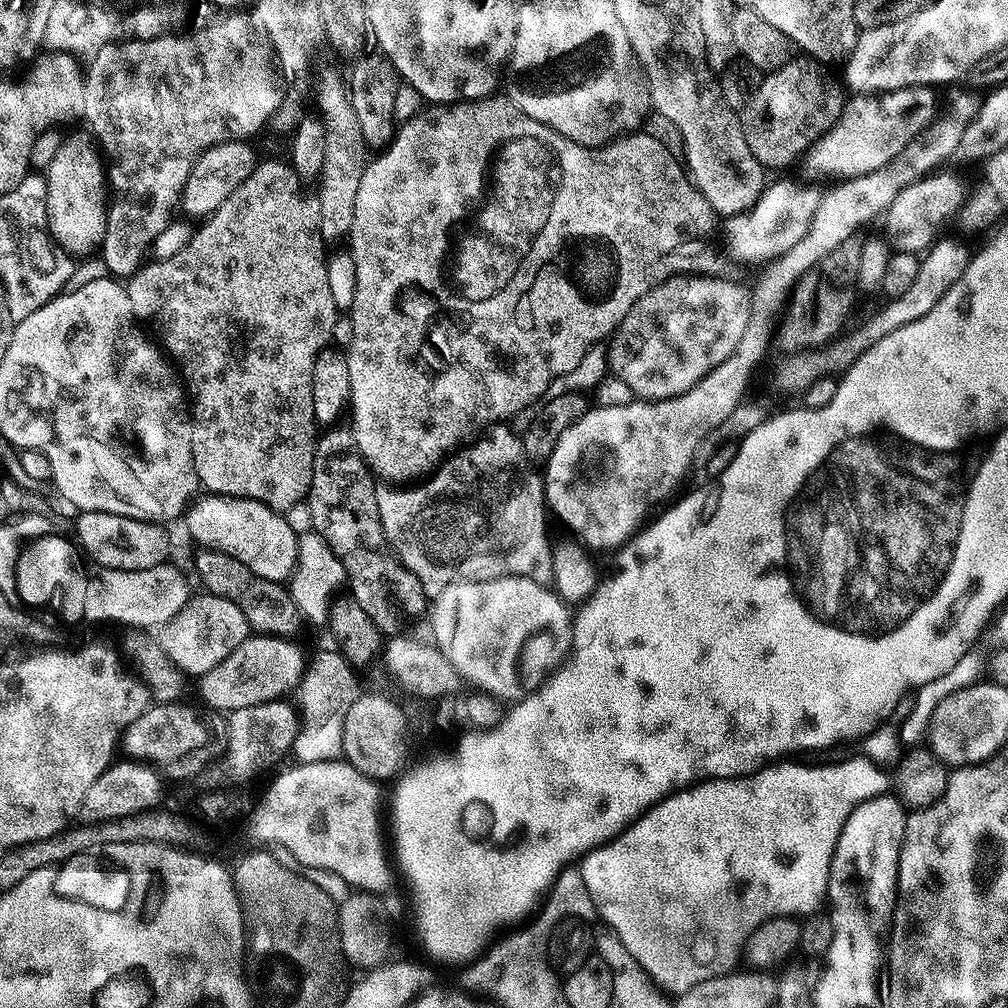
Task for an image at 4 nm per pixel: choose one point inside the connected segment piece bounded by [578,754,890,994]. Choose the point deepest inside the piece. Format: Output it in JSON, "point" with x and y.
{"point":[685,885]}

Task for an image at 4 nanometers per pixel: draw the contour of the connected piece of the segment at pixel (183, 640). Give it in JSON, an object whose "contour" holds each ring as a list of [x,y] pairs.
{"contour":[[[193,595],[188,604],[182,606],[178,614],[170,618],[158,632],[159,646],[168,655],[170,662],[193,678],[204,676],[206,670],[214,670],[222,658],[229,656],[250,635],[246,615],[232,600],[201,595]]]}

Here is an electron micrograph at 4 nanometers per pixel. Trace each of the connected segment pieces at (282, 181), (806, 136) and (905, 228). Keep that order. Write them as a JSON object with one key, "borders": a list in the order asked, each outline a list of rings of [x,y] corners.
{"borders":[[[[261,159],[252,169],[252,173],[242,182],[242,186],[238,186],[238,190],[234,190],[234,194],[230,194],[230,198],[226,198],[226,202],[222,202],[222,206],[218,206],[218,210],[201,223],[204,225],[197,232],[195,229],[189,235],[182,250],[173,257],[165,260],[157,259],[155,262],[151,262],[152,264],[146,265],[147,263],[145,263],[143,266],[137,267],[126,284],[130,310],[137,319],[143,320],[143,323],[151,329],[161,349],[178,365],[178,376],[186,389],[187,399],[190,401],[190,427],[192,429],[190,446],[199,487],[205,493],[213,496],[233,496],[242,500],[257,500],[265,504],[267,508],[273,508],[281,514],[307,497],[308,487],[312,481],[318,425],[312,409],[310,386],[316,356],[324,348],[329,347],[331,340],[328,339],[332,336],[332,327],[335,326],[336,316],[338,316],[334,298],[330,298],[326,260],[320,257],[322,244],[314,231],[314,220],[310,215],[309,201],[308,204],[304,201],[304,196],[300,193],[300,186],[302,186],[302,179],[295,172],[291,163],[284,161],[283,164],[280,160]]],[[[794,58],[786,66],[767,73],[742,112],[746,146],[765,169],[784,168],[801,159],[812,143],[825,136],[844,113],[845,89],[818,60]]],[[[937,170],[920,180],[915,180],[906,190],[890,202],[887,212],[883,213],[883,235],[889,245],[897,252],[914,252],[923,254],[932,247],[934,241],[941,235],[940,227],[948,219],[955,217],[965,204],[966,191],[964,180],[948,170]]]]}

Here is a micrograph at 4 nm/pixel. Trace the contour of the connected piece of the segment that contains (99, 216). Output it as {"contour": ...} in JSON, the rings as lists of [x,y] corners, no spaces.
{"contour":[[[87,131],[72,132],[60,141],[58,152],[50,158],[43,173],[46,182],[46,214],[48,215],[48,232],[52,239],[73,257],[79,258],[87,252],[95,253],[106,228],[106,168],[102,163],[101,153]]]}

